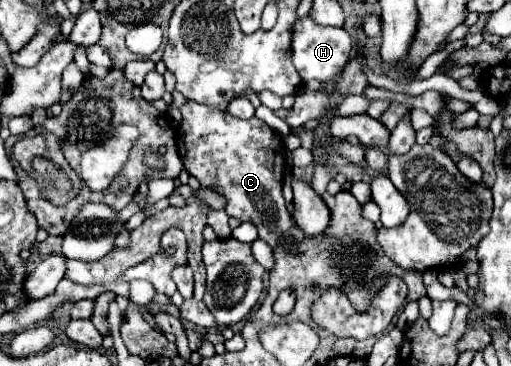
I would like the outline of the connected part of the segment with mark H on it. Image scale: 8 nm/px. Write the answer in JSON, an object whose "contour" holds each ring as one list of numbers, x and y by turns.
{"contour":[[303,17,295,23,295,33,293,33,293,65,297,73,301,75,303,81,309,79,319,79,319,81,331,81,337,75,343,73,347,61,351,59,351,37,345,29,335,29,335,27,321,27,313,23,309,17]]}

